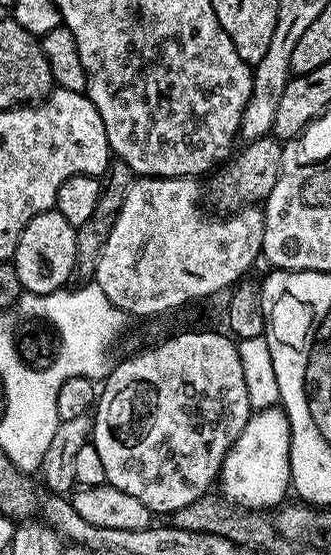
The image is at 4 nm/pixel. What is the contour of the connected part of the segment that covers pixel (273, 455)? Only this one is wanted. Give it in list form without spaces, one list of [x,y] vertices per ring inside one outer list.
[[[280,407],[251,412],[244,431],[226,452],[220,474],[221,496],[249,509],[273,509],[285,502],[290,479],[290,424]]]

